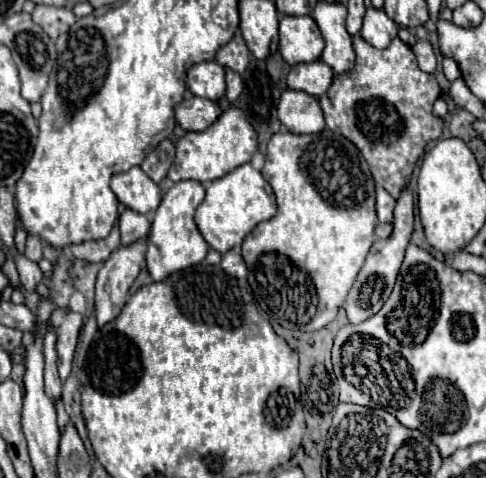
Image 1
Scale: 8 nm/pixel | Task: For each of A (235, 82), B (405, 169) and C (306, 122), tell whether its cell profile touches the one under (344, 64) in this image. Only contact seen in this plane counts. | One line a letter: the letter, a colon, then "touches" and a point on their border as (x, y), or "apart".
A: apart
B: touches (355, 59)
C: apart

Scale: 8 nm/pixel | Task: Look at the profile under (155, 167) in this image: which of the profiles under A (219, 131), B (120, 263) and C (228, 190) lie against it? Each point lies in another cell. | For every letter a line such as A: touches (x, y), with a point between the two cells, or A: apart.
A: touches (172, 162)
B: apart
C: apart

